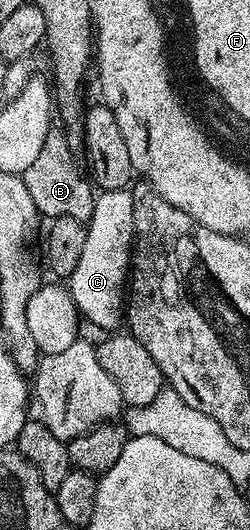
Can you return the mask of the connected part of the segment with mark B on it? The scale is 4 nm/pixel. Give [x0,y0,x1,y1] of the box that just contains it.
[22,127,97,223]

